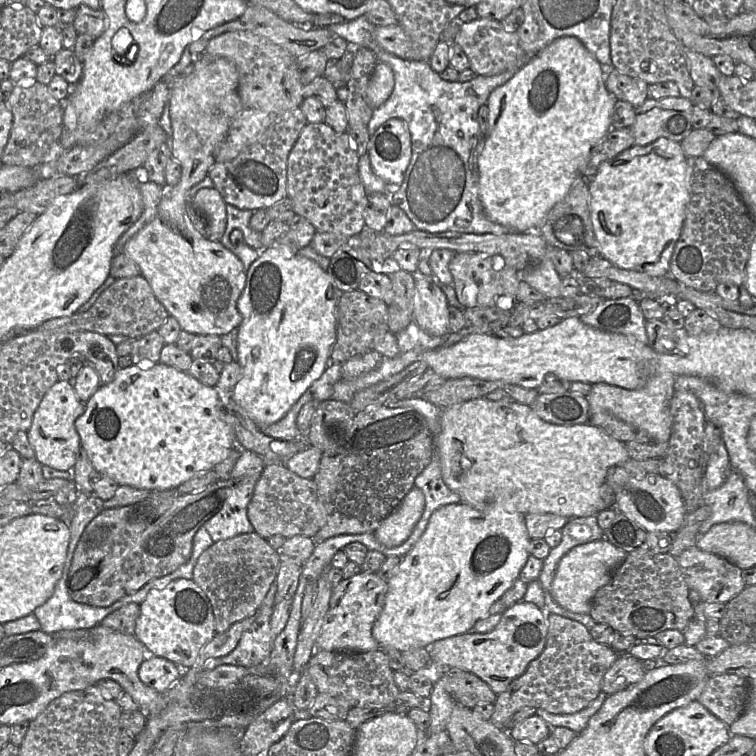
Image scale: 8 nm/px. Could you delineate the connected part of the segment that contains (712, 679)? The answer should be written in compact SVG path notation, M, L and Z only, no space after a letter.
M734 674L710 676L697 701L718 719L731 725L745 710L748 680L747 677Z

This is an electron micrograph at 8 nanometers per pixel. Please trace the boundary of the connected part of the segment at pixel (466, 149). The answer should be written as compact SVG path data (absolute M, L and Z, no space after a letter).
M364 15L327 28L334 36L345 39L351 47L369 48L378 62L388 64L394 73L395 85L391 96L373 110L367 125L370 135L389 119L399 118L408 125L412 155L402 183L390 194L392 205L401 208L416 229L430 233L454 231L501 235L515 232L489 220L479 198L477 161L485 145L485 135L477 116L492 91L510 80L521 67L493 76L476 75L464 83L447 82L431 68L429 62L403 60L383 50L375 39L375 26Z

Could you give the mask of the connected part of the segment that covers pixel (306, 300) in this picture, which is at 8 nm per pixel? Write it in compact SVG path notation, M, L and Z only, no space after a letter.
M285 246L264 248L246 271L245 287L237 301L242 315L237 336L240 379L232 388L231 396L259 427L274 424L284 417L330 363L337 336L337 303L341 293L316 262Z

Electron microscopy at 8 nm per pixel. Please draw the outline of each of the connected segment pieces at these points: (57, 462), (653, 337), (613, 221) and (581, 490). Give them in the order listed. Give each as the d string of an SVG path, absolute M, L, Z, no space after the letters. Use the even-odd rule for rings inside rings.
M58 380L49 388L36 409L31 426L26 432L39 463L57 470L72 470L81 445L75 428L75 420L84 411L85 403L79 400L71 382Z
M646 320L647 346L659 354L686 356L690 352L688 333L684 328L670 329L662 320ZM672 341L676 347L672 348Z
M659 138L646 146L633 145L600 164L596 174L589 179L589 193L591 222L601 257L622 269L656 277L669 275L670 260L690 199L691 169L686 159L679 142Z
M482 397L444 408L442 409L440 417L440 425L441 429L437 437L437 448L443 482L451 491L459 495L461 502L472 507L483 507L488 501L500 498L503 508L509 513L552 513L566 516L568 518L588 517L592 515L596 516L598 512L605 510L604 502L601 498L601 486L606 480L609 468L621 464L629 459L629 454L625 444L612 438L603 429L590 423L566 426L546 422L536 415L531 406L517 403L510 397L497 401L491 401Z

